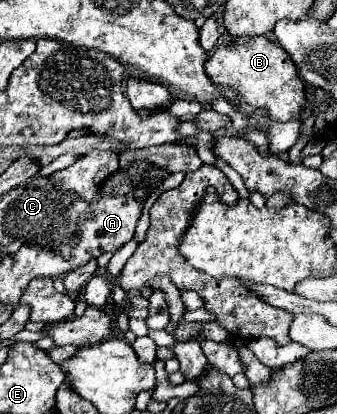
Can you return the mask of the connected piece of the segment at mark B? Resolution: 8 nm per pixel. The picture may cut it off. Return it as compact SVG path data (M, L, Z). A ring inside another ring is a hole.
M264 36L234 38L230 46L218 46L206 62L206 74L216 86L230 88L240 98L236 106L244 116L264 108L270 120L288 122L292 118L300 118L302 104L306 102L304 82L300 80L292 58L288 58L284 50L280 52L280 46Z

